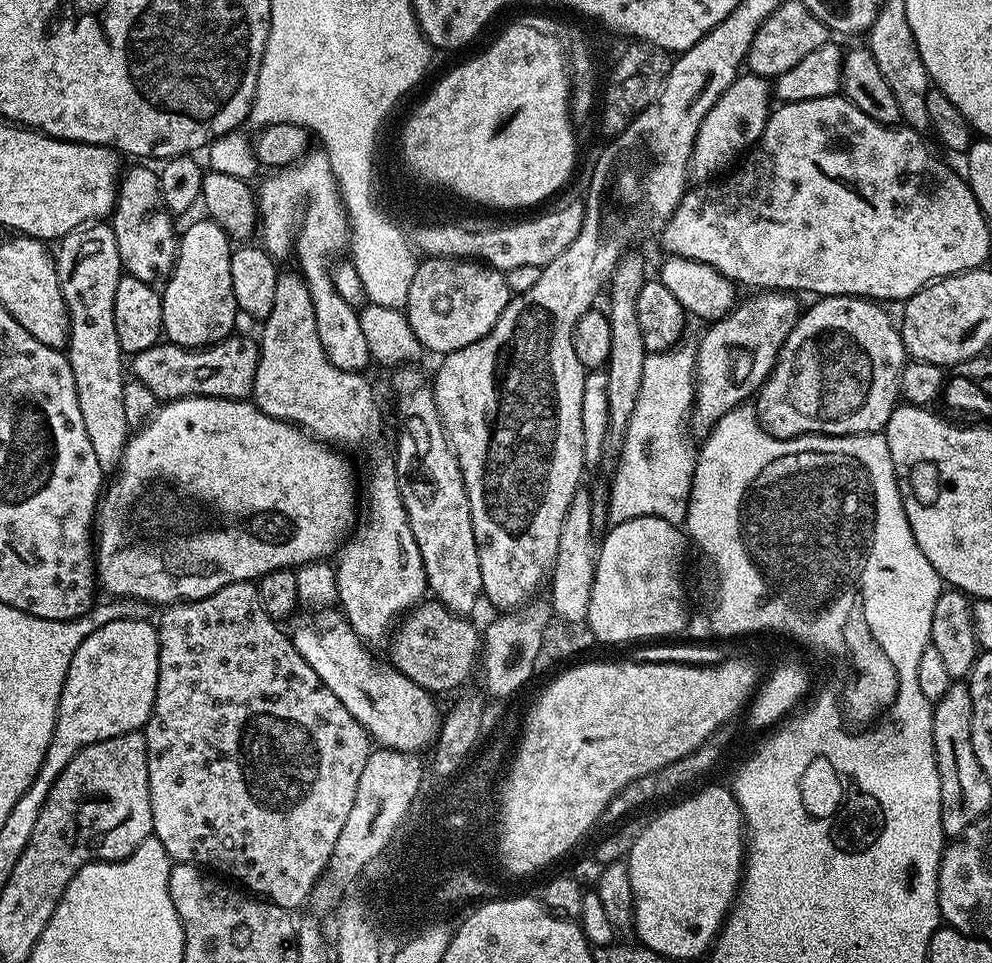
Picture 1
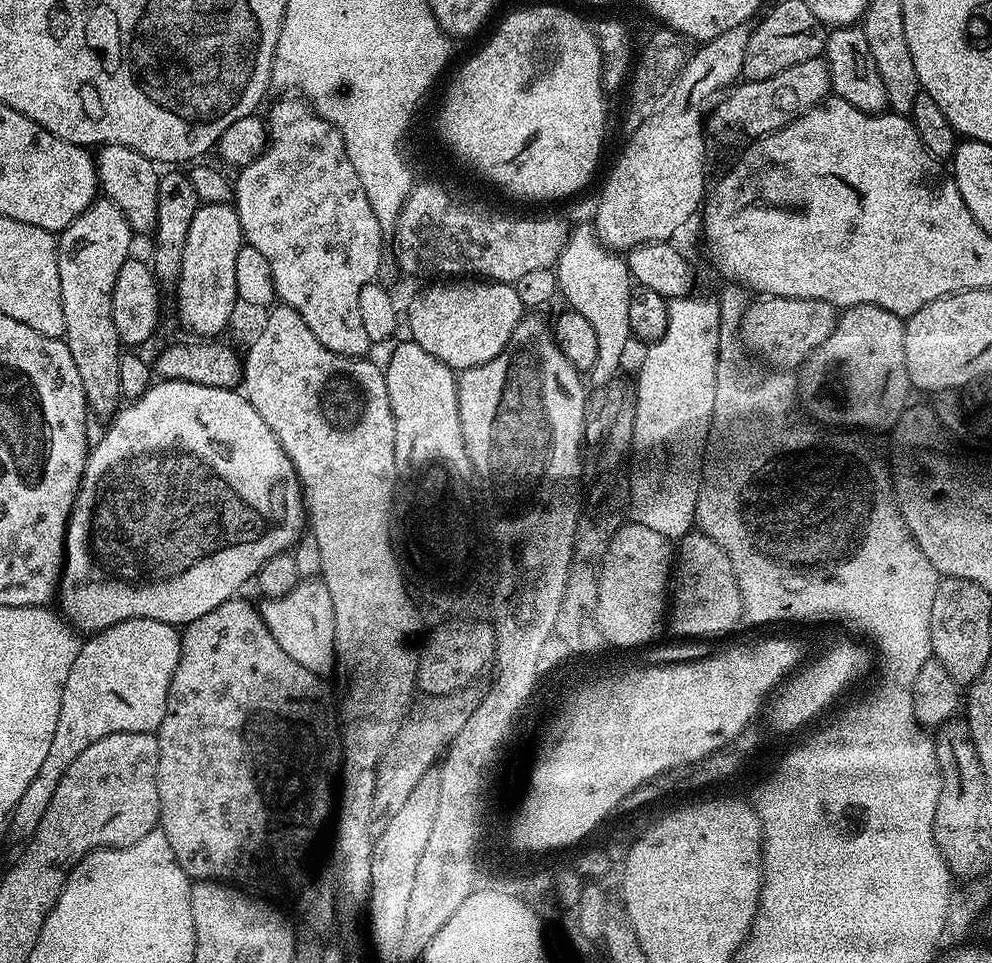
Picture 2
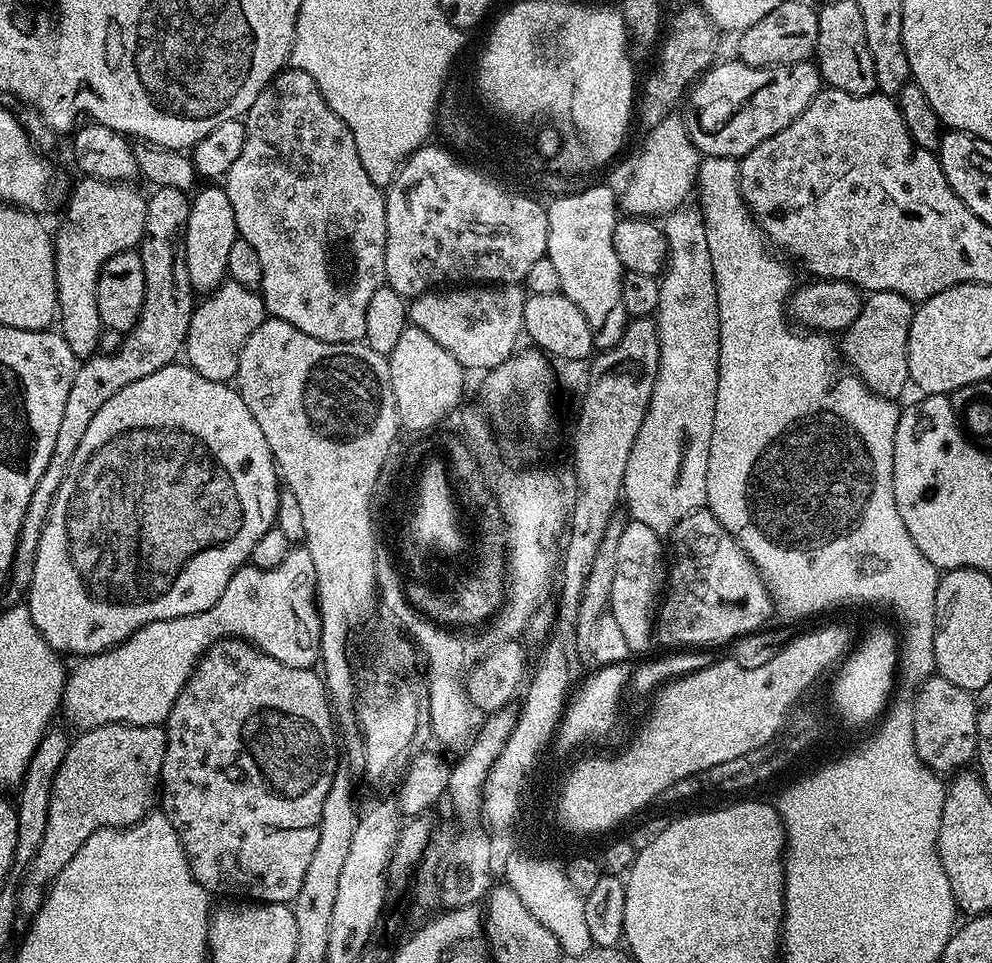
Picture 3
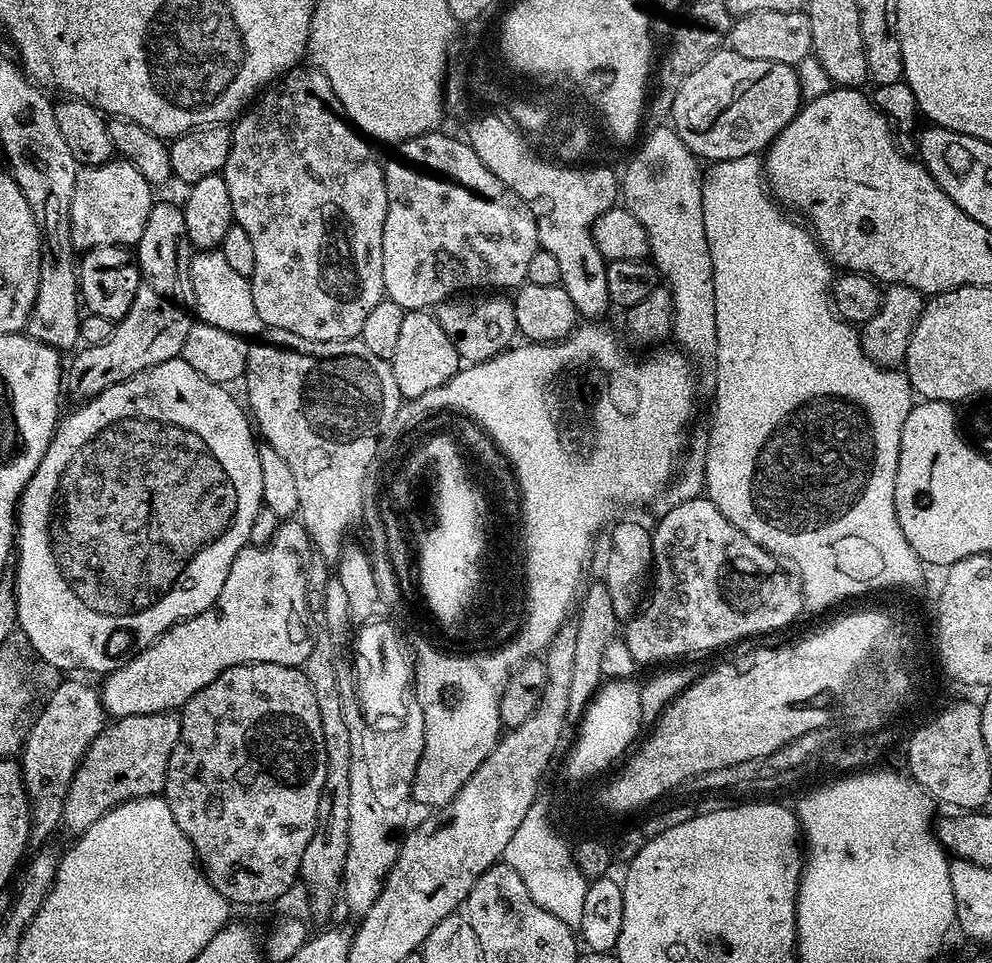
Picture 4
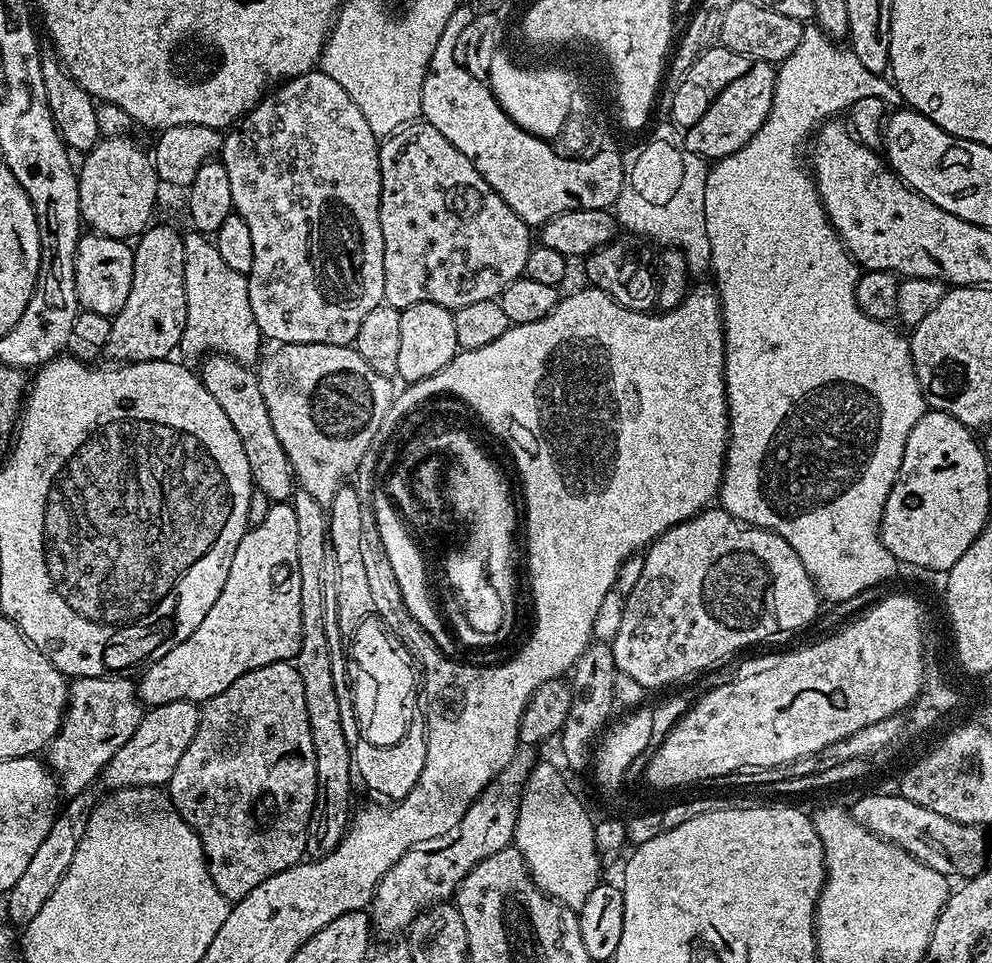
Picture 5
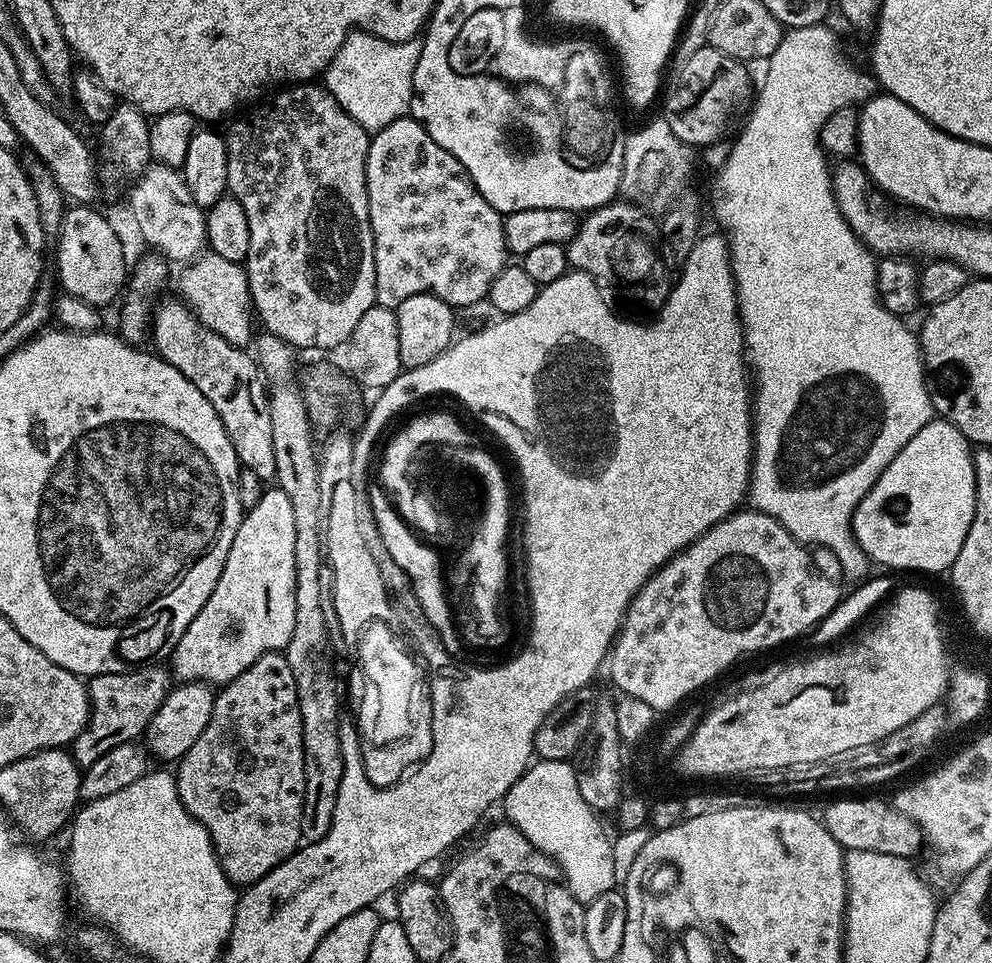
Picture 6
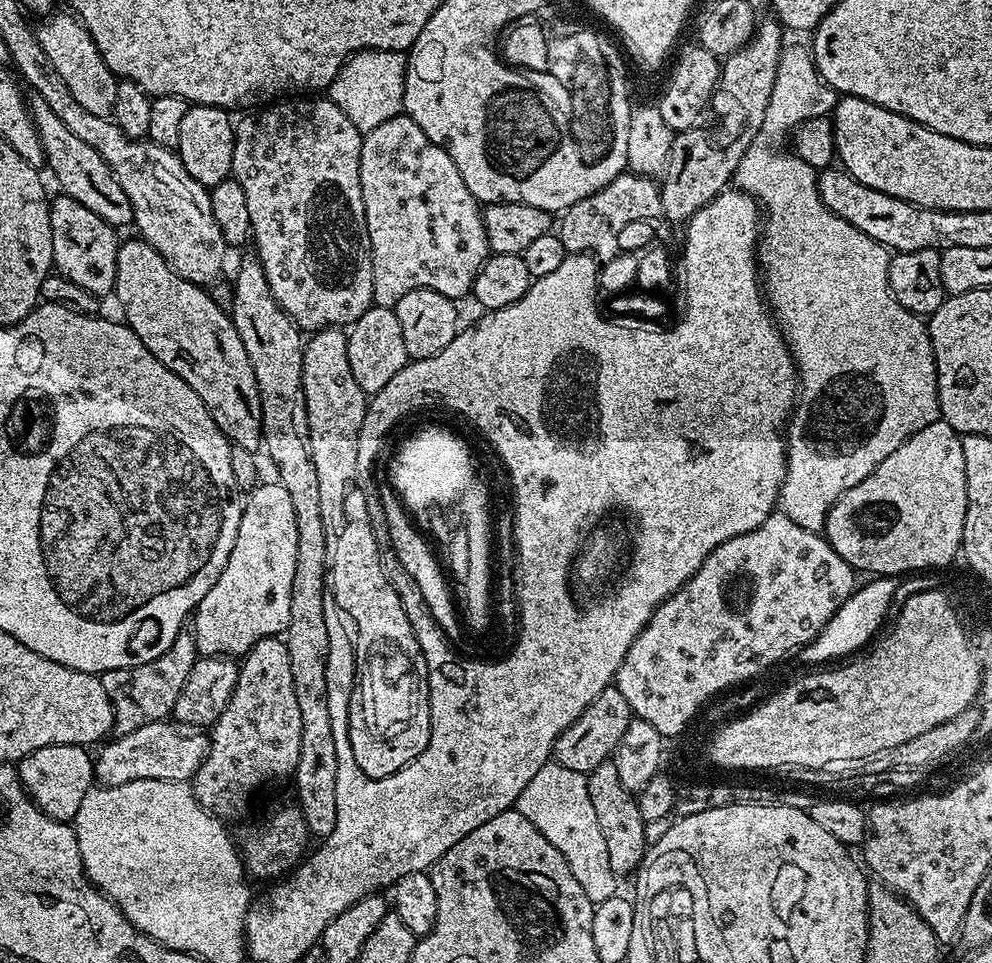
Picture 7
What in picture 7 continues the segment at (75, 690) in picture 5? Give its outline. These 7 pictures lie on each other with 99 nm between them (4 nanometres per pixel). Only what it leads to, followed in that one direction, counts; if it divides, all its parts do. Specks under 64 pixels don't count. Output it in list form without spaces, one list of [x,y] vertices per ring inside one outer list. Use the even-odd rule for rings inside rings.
[[[181,634],[176,637],[170,650],[154,658],[154,662],[99,673],[102,690],[106,690],[116,709],[115,735],[130,734],[130,730],[138,730],[138,726],[150,726],[150,722],[169,719],[174,702],[178,702],[178,694],[190,674],[190,666],[194,666],[197,658],[195,639],[191,635]]]

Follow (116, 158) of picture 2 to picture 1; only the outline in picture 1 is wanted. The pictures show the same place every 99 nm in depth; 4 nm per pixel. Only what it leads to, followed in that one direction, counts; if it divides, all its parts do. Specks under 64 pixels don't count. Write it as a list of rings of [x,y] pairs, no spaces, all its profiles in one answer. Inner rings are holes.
[[[132,168],[123,173],[116,190],[116,206],[110,217],[114,238],[118,238],[118,254],[123,271],[139,280],[160,282],[176,265],[178,227],[160,193],[157,169]]]

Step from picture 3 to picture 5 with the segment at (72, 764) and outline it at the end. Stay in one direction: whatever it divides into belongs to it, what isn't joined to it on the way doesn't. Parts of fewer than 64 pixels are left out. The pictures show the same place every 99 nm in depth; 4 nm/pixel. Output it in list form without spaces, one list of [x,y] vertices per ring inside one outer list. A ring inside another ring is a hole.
[[[190,700],[166,702],[149,707],[138,722],[138,730],[130,734],[126,746],[122,746],[104,767],[102,784],[105,784],[108,790],[167,785],[182,754],[186,754],[186,746],[190,746],[194,730],[198,730],[199,721],[200,708]]]

